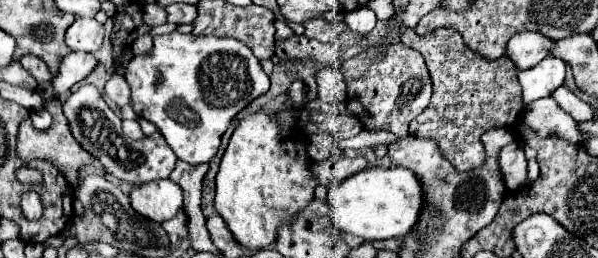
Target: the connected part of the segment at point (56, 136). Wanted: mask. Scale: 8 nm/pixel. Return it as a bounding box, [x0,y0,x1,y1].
[17,99,95,187]

